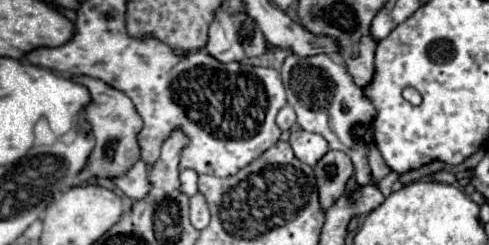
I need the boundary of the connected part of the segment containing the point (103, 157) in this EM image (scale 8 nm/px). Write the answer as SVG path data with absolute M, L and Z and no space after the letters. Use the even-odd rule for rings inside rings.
M72 76L72 80L86 86L90 92L92 102L86 108L86 122L90 124L92 136L96 138L96 146L94 146L84 170L80 172L80 180L88 180L94 176L114 178L114 176L124 174L140 158L140 148L136 142L136 136L138 136L140 126L142 126L140 116L136 114L128 96L110 88L102 80L88 78L88 76ZM104 146L106 146L106 152L104 152Z

